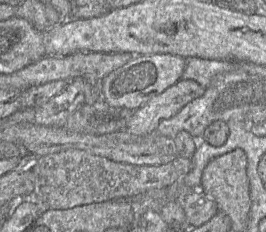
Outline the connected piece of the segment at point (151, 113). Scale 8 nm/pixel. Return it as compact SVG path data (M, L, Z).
M180 79L139 108L134 109L125 131L133 135L155 133L160 122L173 117L189 102L202 96L205 88L194 80Z

